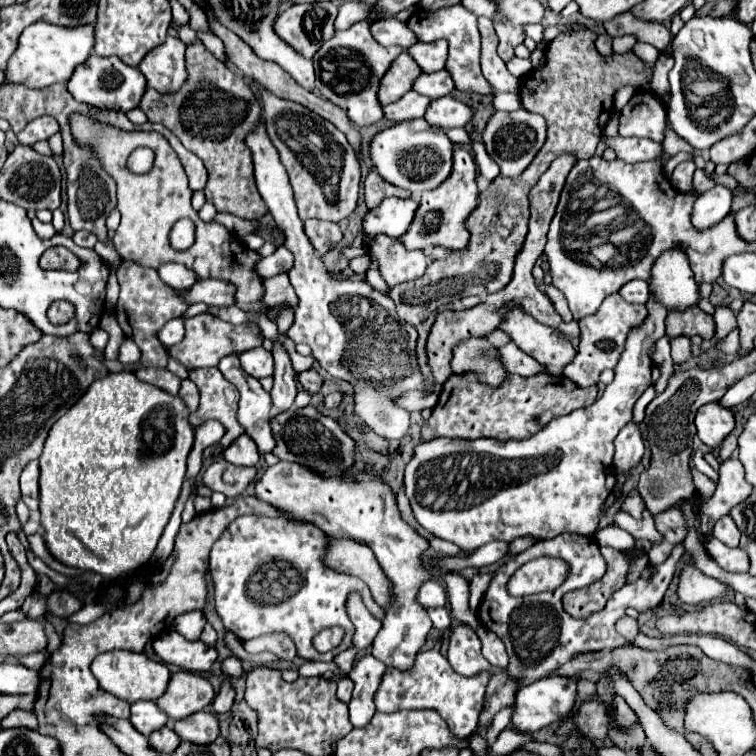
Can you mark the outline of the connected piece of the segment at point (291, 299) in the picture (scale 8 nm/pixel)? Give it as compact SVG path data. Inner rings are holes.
M281 272L281 274L265 280L265 302L275 308L281 302L289 302L289 306L297 306L297 294L295 294L293 286L289 286L287 272Z

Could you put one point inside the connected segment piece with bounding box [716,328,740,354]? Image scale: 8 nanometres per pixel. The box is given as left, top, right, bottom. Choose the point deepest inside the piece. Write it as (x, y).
(731, 343)

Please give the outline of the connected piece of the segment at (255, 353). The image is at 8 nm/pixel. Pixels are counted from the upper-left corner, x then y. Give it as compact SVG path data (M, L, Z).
M253 348L253 350L241 352L239 362L241 362L241 368L257 380L265 376L273 376L273 356L265 348Z

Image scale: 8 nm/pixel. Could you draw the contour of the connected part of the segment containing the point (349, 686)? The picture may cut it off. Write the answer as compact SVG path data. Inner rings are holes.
M343 676L343 678L339 680L339 688L337 688L337 698L339 698L341 702L349 704L349 700L351 700L351 690L353 690L353 682L349 680L349 676Z

